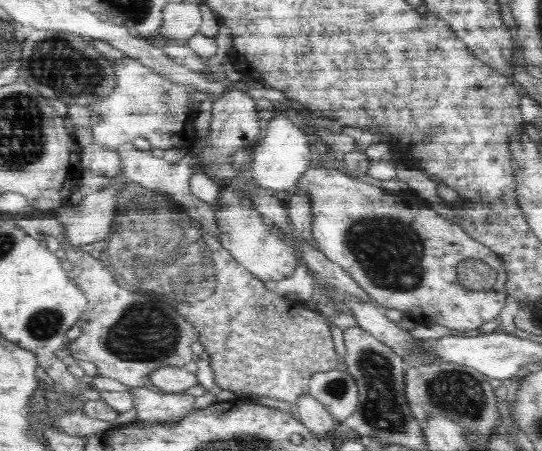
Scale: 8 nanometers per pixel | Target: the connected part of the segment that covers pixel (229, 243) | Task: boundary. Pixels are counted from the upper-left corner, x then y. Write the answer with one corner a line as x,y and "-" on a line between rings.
232,188
221,189
216,201
216,225
221,245
256,278
262,282
278,282
294,274
302,262
296,257
295,250
283,242
283,238
266,219
252,207
252,201
243,197

